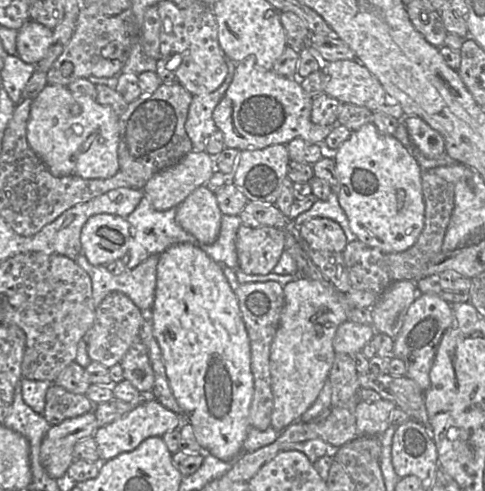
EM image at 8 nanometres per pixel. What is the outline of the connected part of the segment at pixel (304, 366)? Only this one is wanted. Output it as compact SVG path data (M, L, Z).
M309 278L292 281L285 285L283 290L284 309L270 349L271 389L274 401L271 426L279 432L301 418L314 403L327 382L336 355L333 339L338 327L348 321L349 311L354 308L371 308L377 299L377 296L369 291L354 288L347 293L342 293L338 289L337 291L329 291L320 282Z

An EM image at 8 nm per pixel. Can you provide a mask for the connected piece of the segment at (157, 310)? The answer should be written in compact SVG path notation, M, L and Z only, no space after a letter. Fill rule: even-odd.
M190 243L175 244L159 255L156 269L155 299L152 306L153 332L159 344L166 375L172 393L183 414L192 425L196 440L211 455L223 460L234 461L244 452L243 443L250 429L250 405L254 393L254 377L251 371L250 341L239 309L235 292L227 281L222 265L211 259L199 246Z

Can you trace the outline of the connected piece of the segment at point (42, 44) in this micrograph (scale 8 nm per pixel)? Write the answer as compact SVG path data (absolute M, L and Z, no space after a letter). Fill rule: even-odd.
M28 21L17 30L17 56L25 63L36 65L40 62L52 43L53 29Z

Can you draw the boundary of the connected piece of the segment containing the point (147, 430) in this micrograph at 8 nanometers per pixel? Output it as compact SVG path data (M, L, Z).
M152 397L145 399L122 418L103 427L98 427L92 436L97 443L100 460L107 461L123 452L134 450L148 437L161 437L165 433L173 431L178 423L178 414L166 408Z

